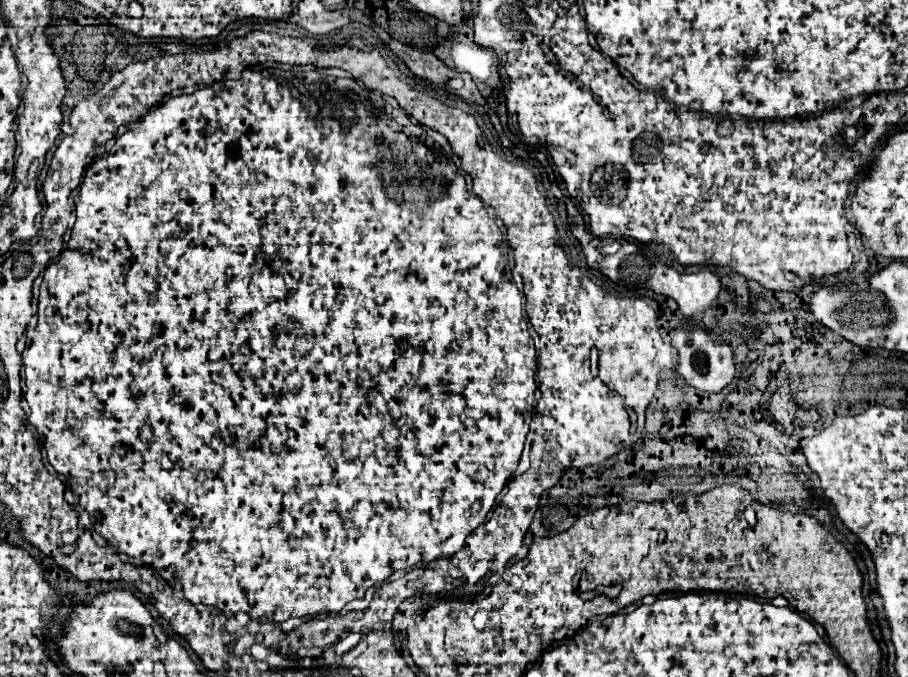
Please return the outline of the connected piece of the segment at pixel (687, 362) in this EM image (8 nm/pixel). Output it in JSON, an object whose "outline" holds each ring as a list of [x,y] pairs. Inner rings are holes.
{"outline":[[[678,328],[672,330],[670,336],[672,336],[672,346],[678,350],[676,372],[686,380],[688,386],[704,392],[720,392],[732,382],[736,374],[736,366],[734,366],[734,352],[730,344],[712,340],[710,334],[702,328],[694,328],[694,330]]]}

